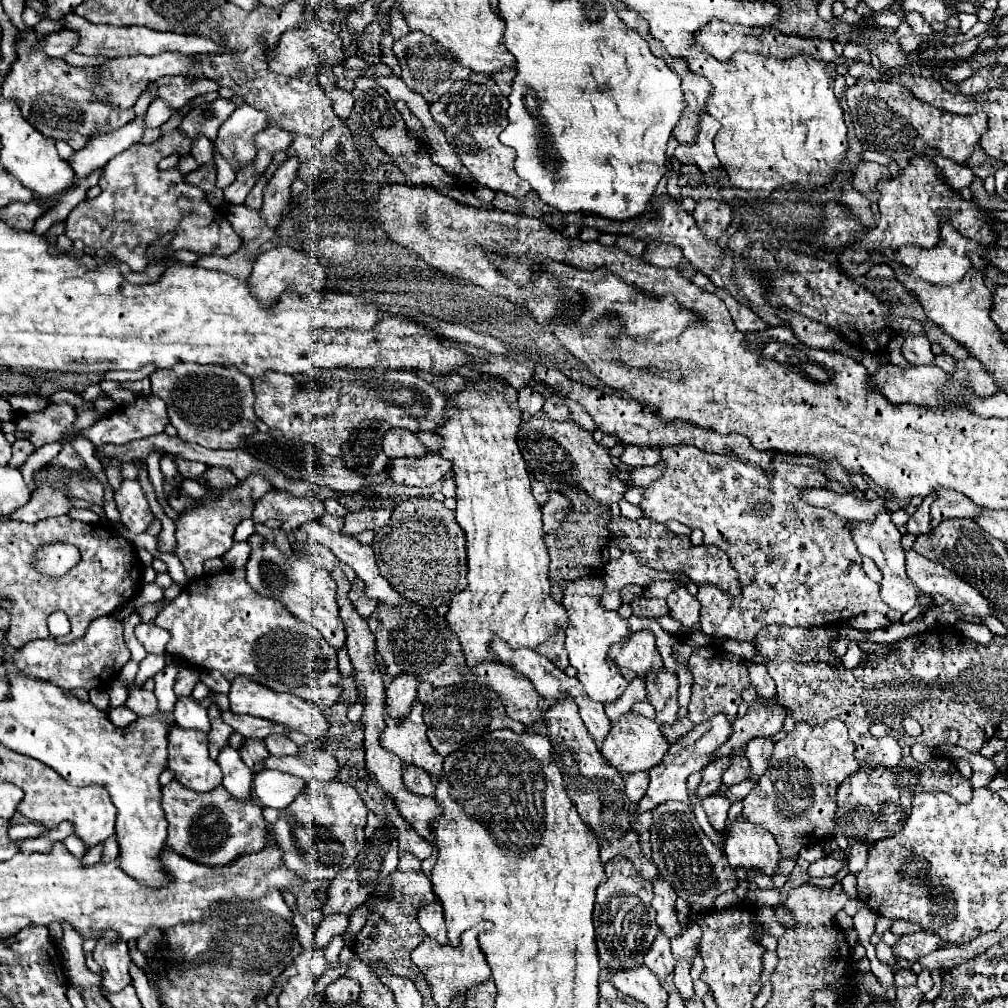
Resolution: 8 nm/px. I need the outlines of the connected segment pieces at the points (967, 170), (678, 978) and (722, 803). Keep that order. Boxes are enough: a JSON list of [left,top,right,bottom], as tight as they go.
[[933,157,975,191],[673,961,695,1003],[703,793,731,831]]

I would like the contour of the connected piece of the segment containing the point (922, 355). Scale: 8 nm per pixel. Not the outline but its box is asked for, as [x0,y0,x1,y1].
[903,335,935,365]

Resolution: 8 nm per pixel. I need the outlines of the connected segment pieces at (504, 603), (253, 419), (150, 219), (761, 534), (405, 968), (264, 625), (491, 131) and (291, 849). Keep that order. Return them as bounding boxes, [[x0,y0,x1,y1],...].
[[437,381,569,667],[149,363,259,449],[65,129,241,271],[639,445,889,641],[353,855,435,979],[155,569,341,707],[431,73,531,197],[273,779,367,879]]

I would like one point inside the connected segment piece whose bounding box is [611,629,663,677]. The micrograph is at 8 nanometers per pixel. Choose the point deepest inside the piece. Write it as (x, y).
(639, 653)

